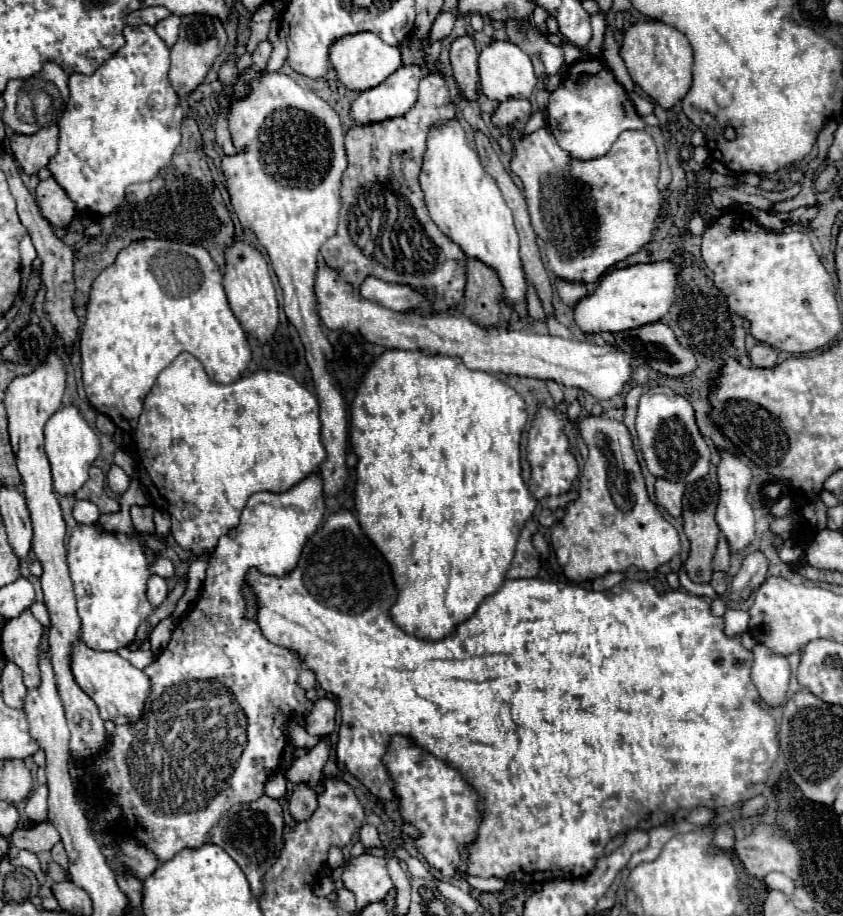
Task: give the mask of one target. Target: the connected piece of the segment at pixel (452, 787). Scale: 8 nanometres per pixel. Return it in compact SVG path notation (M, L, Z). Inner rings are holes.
M392 737L390 747L392 749L388 749L384 755L384 765L396 781L402 817L422 831L414 843L430 867L442 871L446 877L456 879L458 875L454 869L460 865L458 847L474 839L480 823L476 807L478 795L456 769L446 767L442 761L438 761L434 755L428 755L406 737Z

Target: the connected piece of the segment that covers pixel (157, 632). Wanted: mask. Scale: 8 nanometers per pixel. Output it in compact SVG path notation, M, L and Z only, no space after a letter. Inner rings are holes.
M162 621L156 625L156 629L150 633L150 645L152 645L152 653L158 655L166 649L168 641L170 641L170 633L172 633L172 621Z

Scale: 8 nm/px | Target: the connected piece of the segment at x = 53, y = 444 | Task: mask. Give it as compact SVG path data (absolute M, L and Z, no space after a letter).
M64 405L60 407L48 421L46 421L46 455L52 465L52 479L54 479L54 491L62 495L76 493L88 479L88 469L100 455L100 441L98 435L92 431L92 427L86 423L78 407Z

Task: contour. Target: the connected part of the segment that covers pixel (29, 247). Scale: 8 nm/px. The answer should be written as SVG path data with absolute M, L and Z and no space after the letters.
M28 235L20 241L20 259L22 259L22 267L30 267L32 261L36 259L36 249Z

